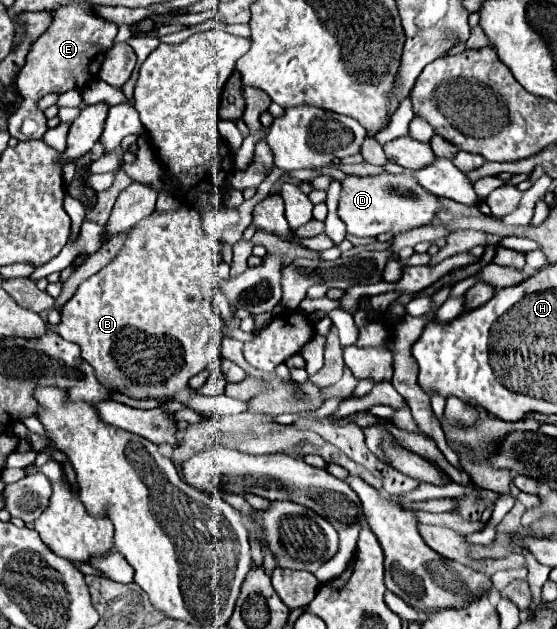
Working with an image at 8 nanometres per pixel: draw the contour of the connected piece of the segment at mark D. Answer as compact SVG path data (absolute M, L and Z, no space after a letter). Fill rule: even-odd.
M326 165L326 175L334 175L342 179L342 197L338 203L338 215L342 221L346 221L348 233L356 237L378 237L380 233L392 231L394 237L402 231L428 225L438 209L436 197L428 193L424 187L418 185L418 181L412 177L412 171L404 169L400 175L382 173L382 175L370 175L370 177L354 177L342 173L336 165ZM384 191L390 191L390 197L384 201Z

